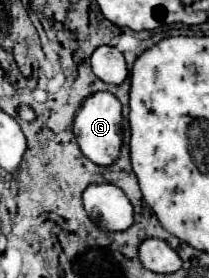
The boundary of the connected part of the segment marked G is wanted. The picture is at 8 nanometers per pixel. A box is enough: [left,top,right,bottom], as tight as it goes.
[74,91,124,167]

